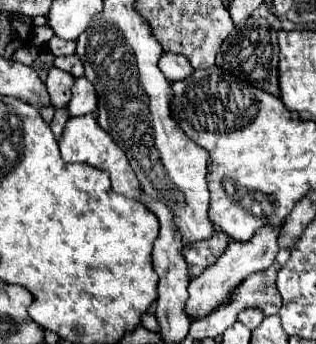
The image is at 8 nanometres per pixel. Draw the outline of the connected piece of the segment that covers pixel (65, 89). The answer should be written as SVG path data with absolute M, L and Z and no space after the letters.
M51 68L49 70L45 86L47 86L47 92L51 96L51 104L53 104L55 110L67 106L67 102L71 100L73 82L75 82L75 78L69 76L69 74L65 74L63 70L59 70L59 68Z

